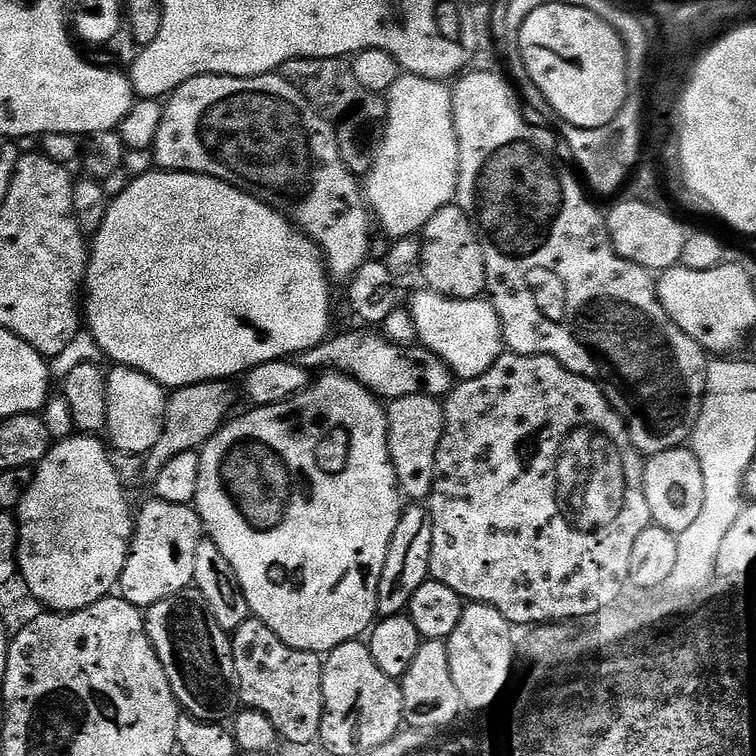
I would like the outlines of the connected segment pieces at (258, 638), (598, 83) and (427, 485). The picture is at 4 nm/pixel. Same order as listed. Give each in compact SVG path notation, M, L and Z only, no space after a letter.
M249 618L246 622L242 622L242 626L238 626L238 630L231 633L232 653L234 654L234 670L236 678L235 687L240 687L240 700L244 708L253 708L262 714L266 714L266 718L270 718L270 722L276 727L277 733L281 737L284 736L292 744L308 744L311 740L315 741L320 735L320 723L322 722L322 714L324 713L324 695L322 694L322 674L324 673L324 660L321 653L307 652L306 650L294 650L290 646L286 646L286 642L282 642L282 638L278 638L278 634L274 634L274 630L270 630L270 626L266 626L261 620Z
M554 2L550 6L538 6L538 10L534 10L534 14L530 14L526 18L526 22L522 22L518 26L518 32L520 32L519 63L530 74L530 78L534 80L535 86L538 86L538 89L542 90L542 94L545 95L555 115L563 123L573 124L579 128L601 128L609 124L630 99L630 93L628 93L630 91L628 82L628 51L624 49L624 43L620 35L609 24L602 22L602 18L598 18L598 14L590 14L590 10L582 10L578 6L558 6Z
M410 394L387 405L388 445L396 471L396 482L409 501L424 502L432 495L438 446L444 433L444 405L439 399L426 394Z

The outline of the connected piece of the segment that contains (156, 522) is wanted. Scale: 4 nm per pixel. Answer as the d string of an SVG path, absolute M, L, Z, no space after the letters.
M149 500L149 504L142 505L135 513L132 545L118 585L120 599L141 610L153 608L162 598L193 587L198 542L206 536L204 524L192 504Z

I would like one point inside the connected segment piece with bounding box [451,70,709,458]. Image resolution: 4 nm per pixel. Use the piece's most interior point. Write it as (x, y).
(559, 288)

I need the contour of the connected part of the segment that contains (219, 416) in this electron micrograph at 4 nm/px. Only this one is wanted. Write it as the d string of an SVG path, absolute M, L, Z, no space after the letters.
M207 380L201 384L191 384L177 388L169 395L166 406L166 418L162 438L146 453L144 461L145 477L155 478L158 470L174 458L174 454L186 454L203 448L204 443L233 415L232 407L236 404L236 392L231 383L222 380Z

